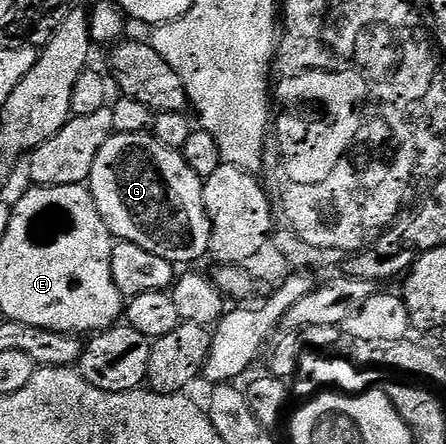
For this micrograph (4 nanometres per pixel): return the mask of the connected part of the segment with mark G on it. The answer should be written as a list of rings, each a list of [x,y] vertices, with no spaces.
[[[141,132],[110,135],[108,142],[100,146],[96,162],[92,162],[88,187],[96,202],[96,210],[115,241],[132,242],[148,250],[148,254],[156,254],[156,258],[164,258],[175,266],[194,266],[210,251],[210,219],[204,206],[203,183],[203,177],[188,166],[179,149],[164,146],[153,134]]]

